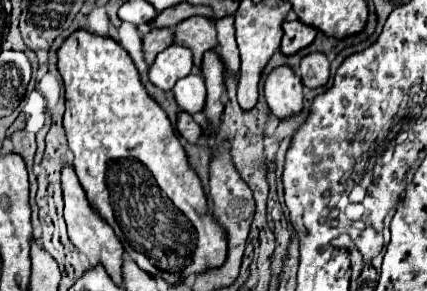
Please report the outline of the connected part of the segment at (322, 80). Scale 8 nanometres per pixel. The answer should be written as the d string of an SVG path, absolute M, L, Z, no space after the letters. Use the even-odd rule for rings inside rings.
M312 52L302 58L300 62L300 76L302 84L308 88L324 86L330 78L330 62L324 52Z

